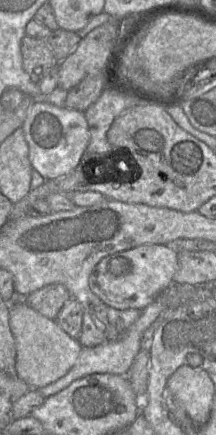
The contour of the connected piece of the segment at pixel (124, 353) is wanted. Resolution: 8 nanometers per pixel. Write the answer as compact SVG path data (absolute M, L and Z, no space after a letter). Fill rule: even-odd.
M160 295L147 307L145 307L139 318L128 328L126 333L117 341L107 341L94 347L82 347L82 350L74 364L67 374L44 386L37 389L45 398L54 395L68 387L74 380L80 379L90 374L110 373L126 376L134 358L142 349L142 337L144 332L158 319L165 311L164 299Z

